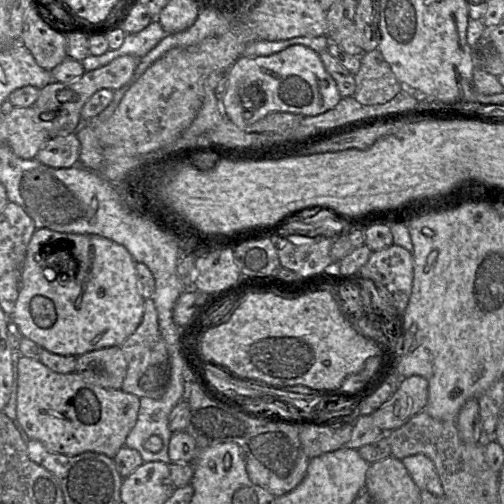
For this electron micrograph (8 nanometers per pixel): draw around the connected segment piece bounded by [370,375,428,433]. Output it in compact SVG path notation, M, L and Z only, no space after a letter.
M412 375L404 378L396 392L370 416L384 433L390 433L423 411L427 402L427 379Z

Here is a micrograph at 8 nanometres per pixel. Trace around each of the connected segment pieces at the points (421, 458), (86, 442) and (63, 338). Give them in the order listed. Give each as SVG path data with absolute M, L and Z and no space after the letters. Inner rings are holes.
M415 454L401 461L420 491L428 491L437 497L444 497L440 478L429 457L424 454Z
M21 356L18 361L17 420L29 439L41 442L47 450L68 456L96 452L114 458L125 445L126 438L135 426L140 398L121 389L108 389L91 384L77 372L54 372L39 359Z
M37 229L28 244L21 288L10 319L18 326L23 337L55 354L78 357L94 350L120 347L135 332L144 315L145 299L138 290L135 263L124 246L102 236ZM49 245L54 247L54 252L57 248L57 267L46 268ZM65 245L70 245L70 249L63 250ZM44 270L55 271L56 278L48 280Z

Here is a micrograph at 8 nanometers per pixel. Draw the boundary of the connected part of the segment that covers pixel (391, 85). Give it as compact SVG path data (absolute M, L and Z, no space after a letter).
M378 48L358 56L361 66L355 74L353 97L362 105L385 104L401 91L401 83Z

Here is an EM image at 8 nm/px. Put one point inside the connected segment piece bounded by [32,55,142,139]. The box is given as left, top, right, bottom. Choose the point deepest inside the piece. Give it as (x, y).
(59, 104)

